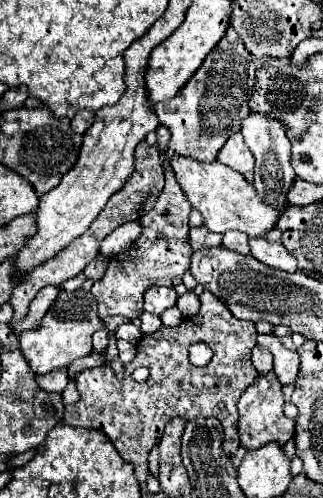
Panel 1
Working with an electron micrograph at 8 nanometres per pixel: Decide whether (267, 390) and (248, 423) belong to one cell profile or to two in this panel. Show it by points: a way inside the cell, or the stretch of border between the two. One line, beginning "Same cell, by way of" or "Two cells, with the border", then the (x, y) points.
Same cell, by way of (253, 406)

